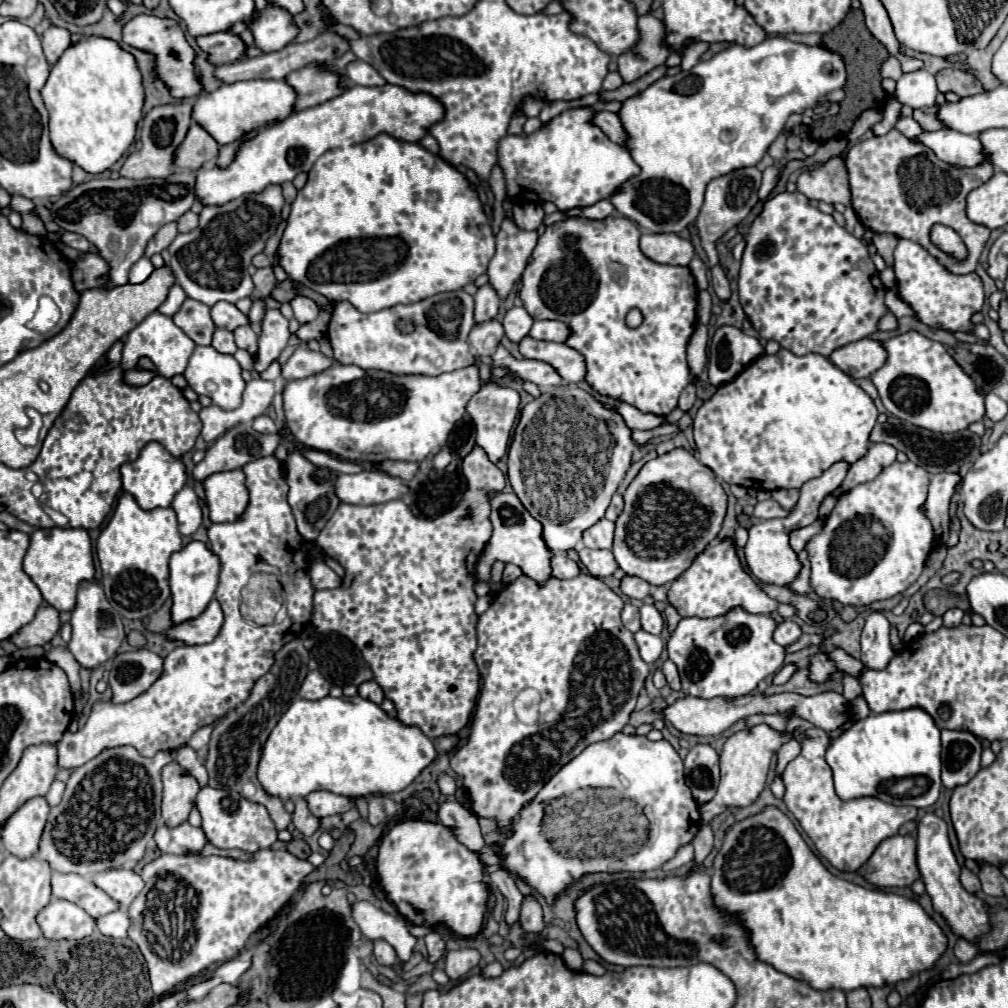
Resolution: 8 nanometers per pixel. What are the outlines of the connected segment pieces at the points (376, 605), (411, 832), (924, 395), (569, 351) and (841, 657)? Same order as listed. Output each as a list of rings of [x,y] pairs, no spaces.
[[[474,446],[472,452],[462,460],[462,474],[466,478],[466,490],[462,492],[462,498],[454,504],[454,508],[450,508],[446,514],[434,518],[434,520],[426,520],[426,518],[416,518],[410,508],[402,502],[402,500],[392,500],[386,504],[376,504],[376,506],[358,506],[358,504],[340,504],[338,510],[334,512],[334,516],[326,522],[326,526],[320,530],[320,536],[316,538],[316,546],[332,560],[336,560],[344,570],[344,578],[342,584],[334,590],[318,590],[314,594],[314,614],[312,614],[312,624],[320,630],[320,632],[338,632],[342,636],[346,636],[352,644],[358,646],[358,650],[362,652],[364,660],[368,662],[374,680],[382,686],[386,698],[390,698],[396,706],[398,718],[404,724],[410,726],[418,726],[428,738],[438,738],[444,734],[458,734],[470,720],[470,714],[476,706],[478,700],[478,692],[480,692],[480,674],[476,668],[476,662],[472,658],[474,650],[476,650],[476,624],[478,624],[478,614],[474,612],[474,604],[478,600],[476,592],[474,592],[474,584],[476,584],[476,564],[478,558],[482,556],[482,550],[486,546],[486,542],[490,540],[492,534],[492,524],[490,524],[490,502],[492,498],[502,492],[502,488],[506,486],[506,478],[500,472],[500,468],[490,462],[488,454],[480,448]]]
[[[404,820],[394,824],[380,844],[378,876],[384,892],[388,894],[388,900],[392,900],[400,914],[408,920],[426,926],[446,924],[450,930],[464,938],[476,936],[482,930],[488,898],[488,886],[482,882],[482,864],[478,862],[478,856],[466,850],[466,846],[462,846],[446,826],[424,820]]]
[[[906,332],[884,342],[884,348],[888,350],[888,360],[870,380],[892,416],[942,434],[966,430],[984,418],[984,396],[978,392],[974,380],[948,354],[944,344],[918,332]]]
[[[526,336],[518,342],[518,348],[524,358],[550,362],[568,384],[578,384],[586,378],[586,358],[568,344],[540,342]]]
[[[834,648],[834,650],[830,650],[828,654],[830,654],[830,658],[834,658],[836,666],[838,666],[844,674],[850,674],[850,676],[854,676],[854,678],[860,678],[860,676],[862,676],[864,664],[862,664],[860,660],[848,656],[848,654],[846,654],[844,650],[840,650],[840,648]]]

